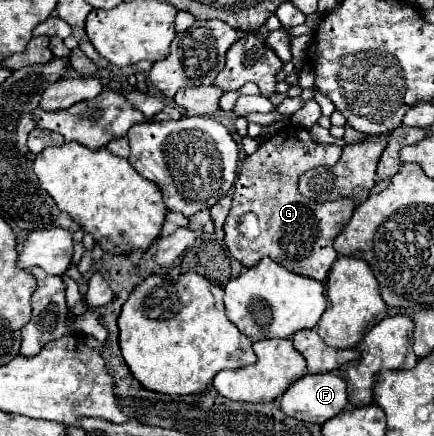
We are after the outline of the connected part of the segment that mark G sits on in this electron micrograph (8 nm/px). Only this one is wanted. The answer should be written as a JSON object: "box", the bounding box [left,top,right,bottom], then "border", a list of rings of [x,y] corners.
{"box":[224,125,356,281],"border":[[[288,125],[280,129],[272,139],[262,141],[260,147],[242,161],[242,169],[234,183],[232,209],[224,223],[224,241],[228,245],[230,255],[248,269],[254,267],[262,257],[270,257],[272,261],[280,263],[292,273],[298,273],[316,281],[324,281],[328,277],[332,263],[338,259],[338,253],[334,251],[332,243],[342,231],[342,227],[348,223],[348,219],[352,217],[356,205],[354,201],[348,201],[348,199],[332,201],[328,205],[316,205],[314,201],[308,201],[298,193],[298,179],[308,169],[336,165],[336,161],[340,159],[340,153],[342,153],[340,147],[316,143],[312,141],[310,131],[296,125]]]}

